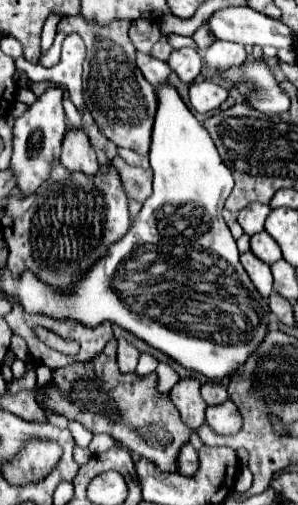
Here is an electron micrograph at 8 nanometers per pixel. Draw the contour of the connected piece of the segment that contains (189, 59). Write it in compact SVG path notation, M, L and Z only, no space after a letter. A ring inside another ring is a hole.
M191 47L175 49L175 51L171 53L171 57L169 57L167 63L169 63L169 67L179 75L179 79L181 79L183 83L191 83L191 81L199 75L201 65L203 65L199 53L197 53L195 49L191 49Z

